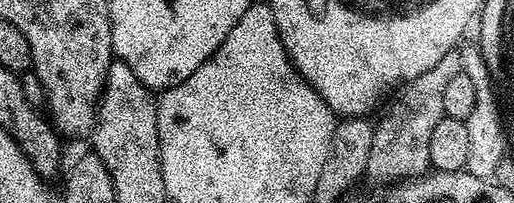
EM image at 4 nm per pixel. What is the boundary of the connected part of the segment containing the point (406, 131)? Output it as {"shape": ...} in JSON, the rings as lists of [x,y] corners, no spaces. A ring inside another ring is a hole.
{"shape":[[[460,48],[447,51],[431,71],[423,71],[396,94],[397,102],[376,122],[371,139],[371,159],[367,159],[366,174],[371,178],[378,177],[384,183],[394,179],[415,177],[430,172],[429,144],[431,131],[435,131],[435,123],[445,116],[443,111],[443,94],[447,82],[461,73]]]}

